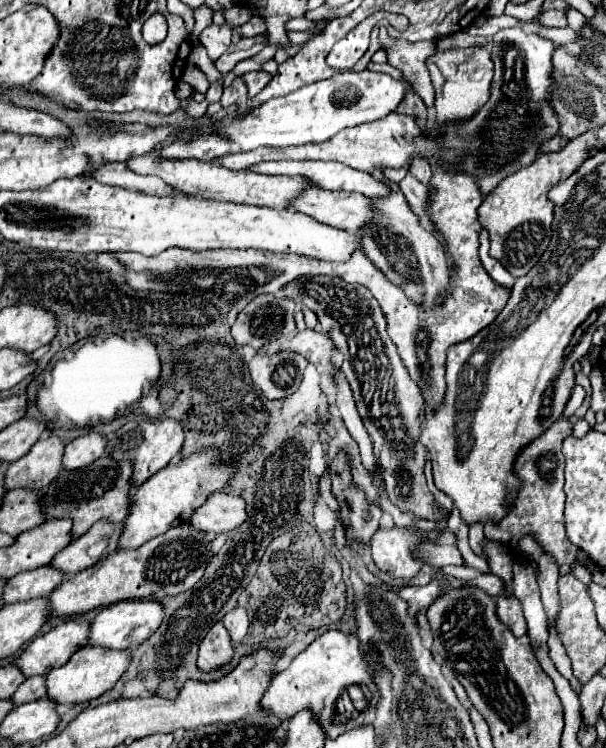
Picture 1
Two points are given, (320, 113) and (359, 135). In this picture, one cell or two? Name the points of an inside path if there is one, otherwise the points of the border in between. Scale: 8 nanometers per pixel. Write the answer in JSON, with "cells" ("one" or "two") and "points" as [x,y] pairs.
{"cells":"two","points":[[278,148],[324,142],[329,138],[335,137],[335,134],[338,134],[341,130],[379,121],[381,118],[386,118],[391,112],[397,111]]}

